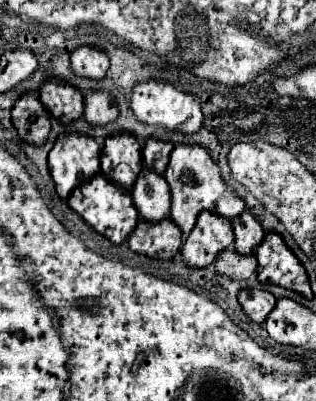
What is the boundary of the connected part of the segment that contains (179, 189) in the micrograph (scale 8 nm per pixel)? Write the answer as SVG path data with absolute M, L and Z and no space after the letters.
M178 144L170 154L170 162L164 172L164 178L166 178L166 182L170 186L170 194L172 194L170 216L178 224L178 228L182 230L184 236L190 232L190 228L194 228L198 212L202 212L202 210L210 210L210 212L234 218L234 216L238 216L238 212L242 212L246 208L244 200L222 180L220 168L216 166L216 162L212 160L210 152L204 146Z

